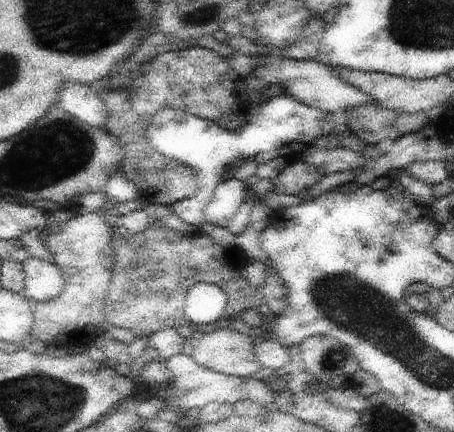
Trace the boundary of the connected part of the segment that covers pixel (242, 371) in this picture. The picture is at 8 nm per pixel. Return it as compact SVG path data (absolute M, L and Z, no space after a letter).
M218 328L213 332L207 333L201 336L194 342L194 351L191 358L199 365L208 368L212 371L217 371L226 375L234 377L255 377L256 372L260 371L262 367L253 349L256 346L255 340L250 336L241 334L236 330Z

